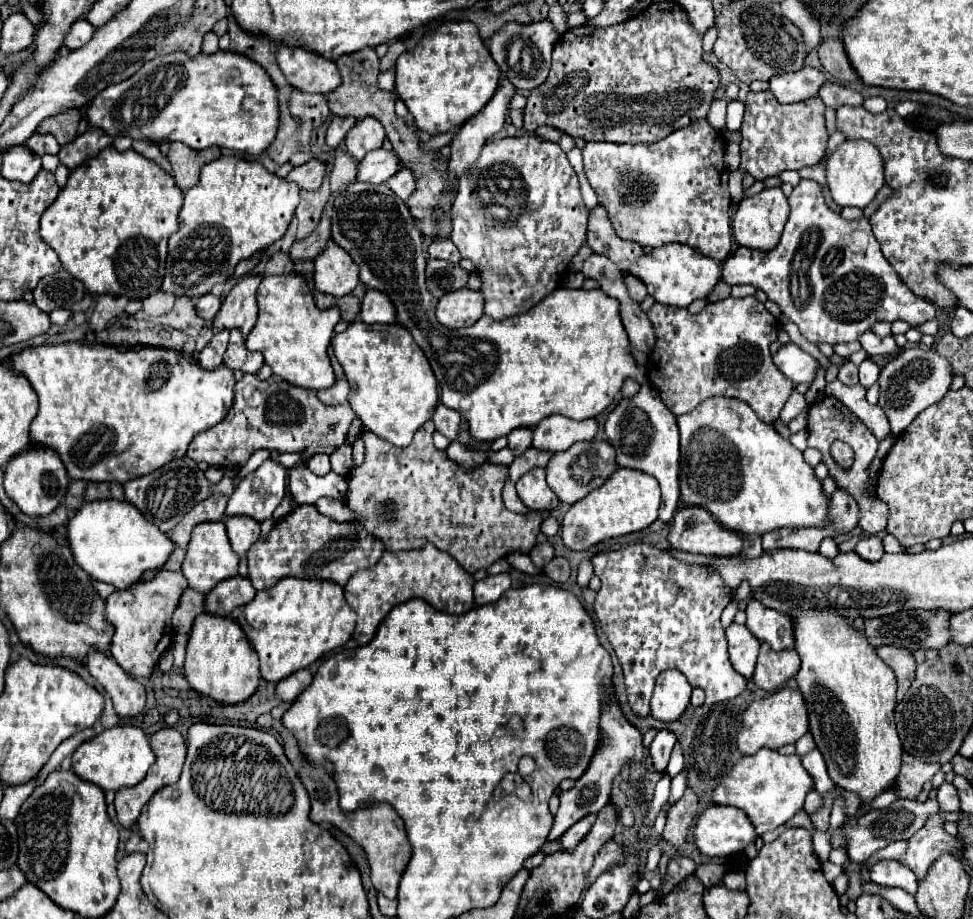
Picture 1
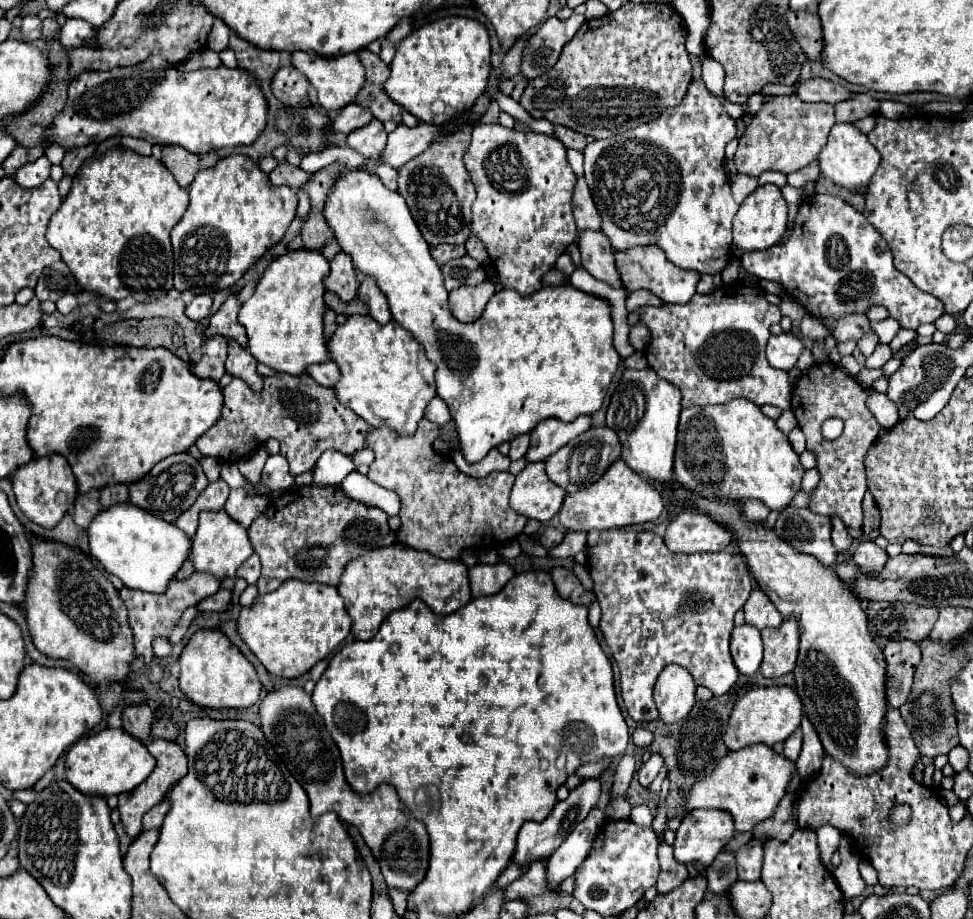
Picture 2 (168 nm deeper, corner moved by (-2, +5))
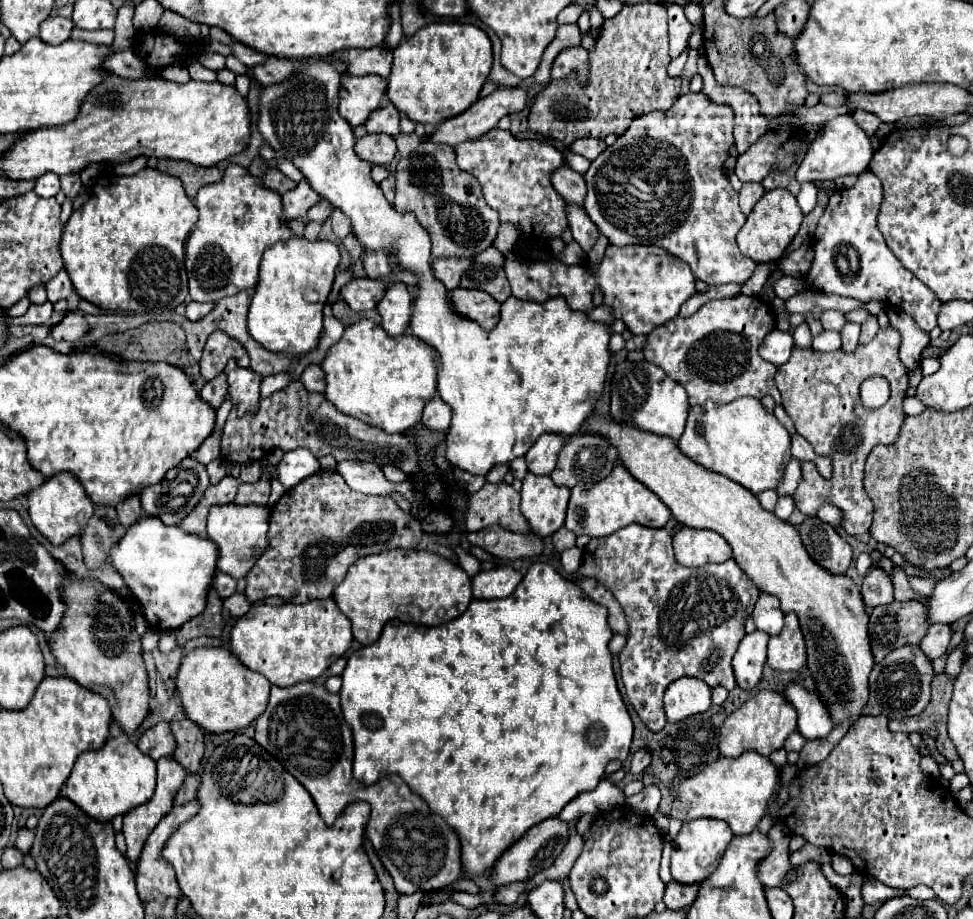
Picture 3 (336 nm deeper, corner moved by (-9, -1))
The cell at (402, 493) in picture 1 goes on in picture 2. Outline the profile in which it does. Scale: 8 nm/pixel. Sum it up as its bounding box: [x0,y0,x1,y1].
[365,419,527,559]

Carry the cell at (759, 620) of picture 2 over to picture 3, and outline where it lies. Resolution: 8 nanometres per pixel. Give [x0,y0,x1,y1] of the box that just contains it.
[752,593,784,635]

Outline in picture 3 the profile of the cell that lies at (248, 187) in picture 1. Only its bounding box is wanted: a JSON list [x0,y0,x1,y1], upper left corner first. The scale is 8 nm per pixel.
[186,165,292,301]

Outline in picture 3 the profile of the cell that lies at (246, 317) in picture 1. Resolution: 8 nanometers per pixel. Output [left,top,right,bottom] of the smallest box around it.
[200,331,250,381]

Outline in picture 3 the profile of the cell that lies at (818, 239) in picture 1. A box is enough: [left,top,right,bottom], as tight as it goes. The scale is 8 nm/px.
[806,171,940,331]

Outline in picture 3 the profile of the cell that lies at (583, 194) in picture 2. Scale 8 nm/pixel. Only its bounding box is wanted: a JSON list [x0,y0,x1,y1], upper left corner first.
[552,163,586,205]

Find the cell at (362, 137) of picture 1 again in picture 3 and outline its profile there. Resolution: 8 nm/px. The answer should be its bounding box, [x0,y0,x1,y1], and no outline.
[356,135,396,165]

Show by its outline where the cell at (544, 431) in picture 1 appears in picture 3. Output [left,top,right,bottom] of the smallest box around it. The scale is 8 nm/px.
[524,435,568,475]

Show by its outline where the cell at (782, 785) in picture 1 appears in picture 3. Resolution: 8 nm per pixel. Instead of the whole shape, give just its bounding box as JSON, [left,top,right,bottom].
[670,751,778,835]

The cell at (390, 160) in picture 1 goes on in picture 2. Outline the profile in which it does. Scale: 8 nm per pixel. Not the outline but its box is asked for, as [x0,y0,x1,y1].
[381,123,453,169]

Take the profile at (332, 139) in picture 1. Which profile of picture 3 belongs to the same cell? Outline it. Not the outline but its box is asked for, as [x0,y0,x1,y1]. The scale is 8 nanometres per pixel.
[366,105,400,137]

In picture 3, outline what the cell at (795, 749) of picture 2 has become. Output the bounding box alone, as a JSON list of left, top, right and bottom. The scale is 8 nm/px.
[784,731,806,751]

